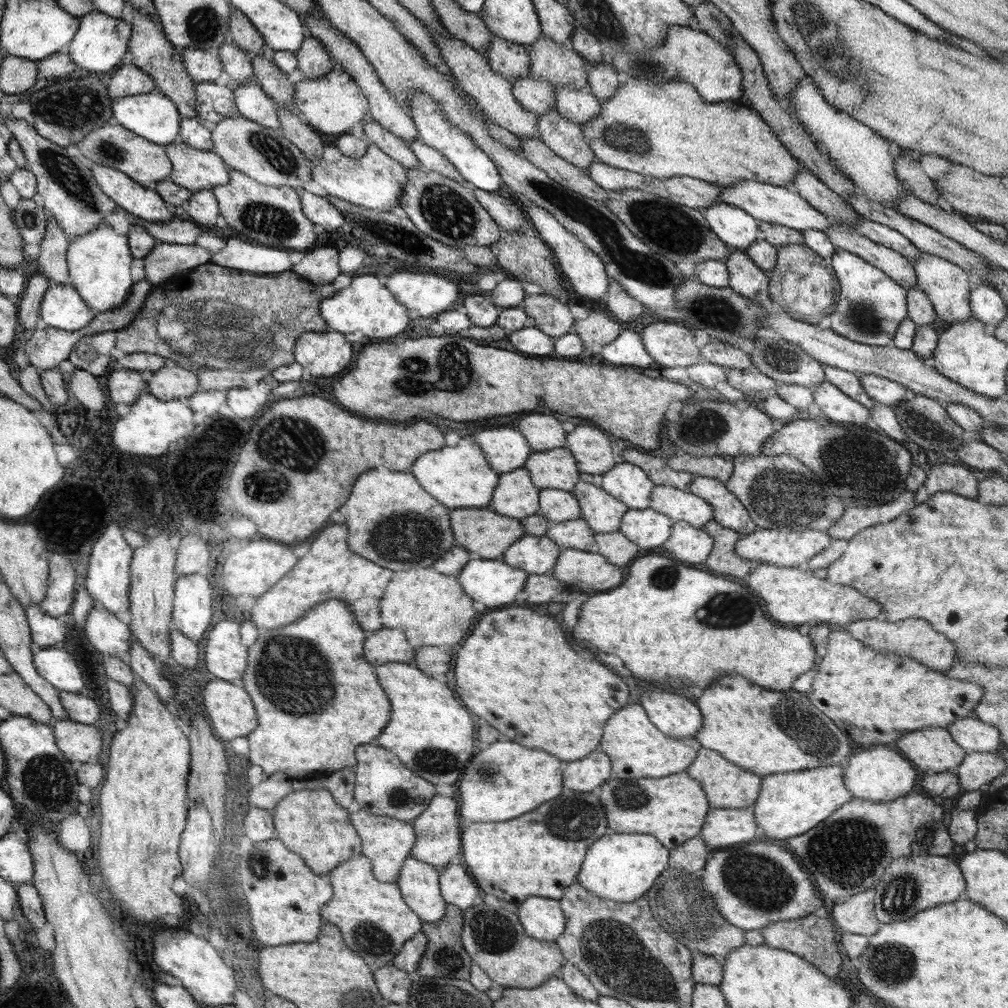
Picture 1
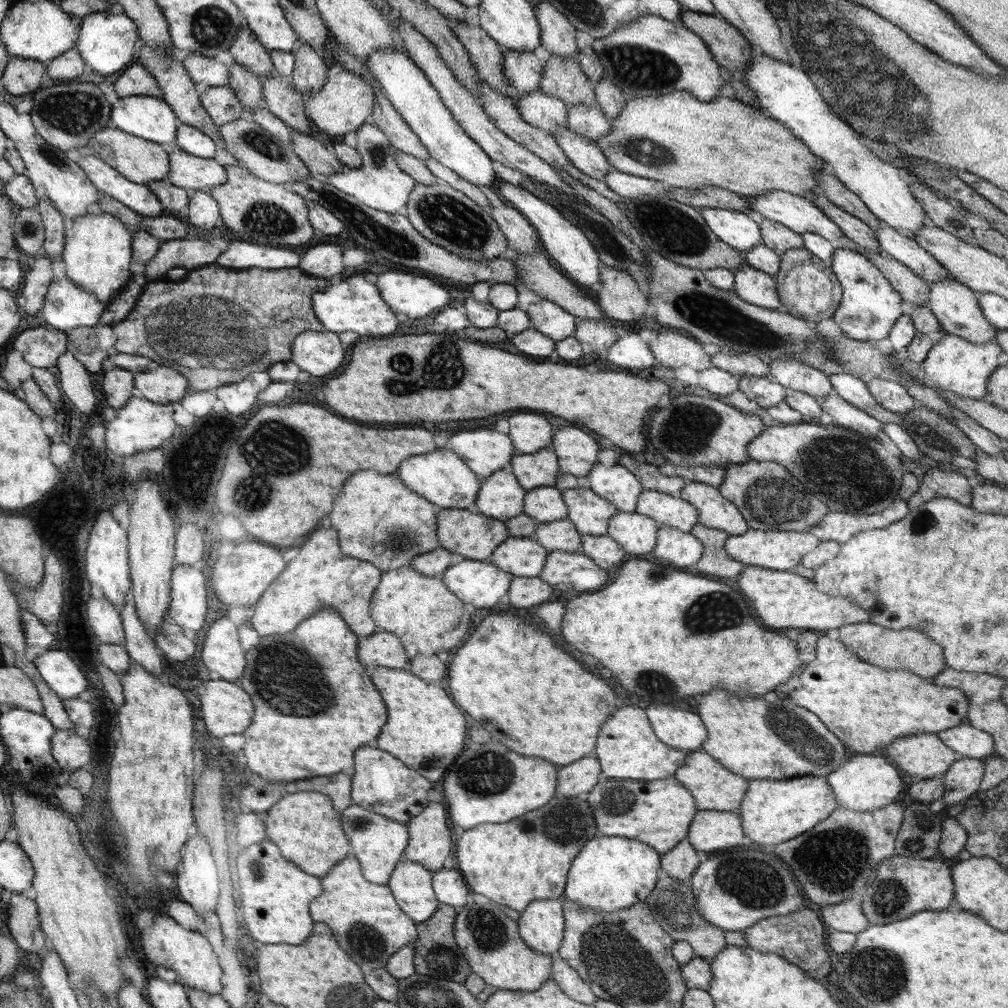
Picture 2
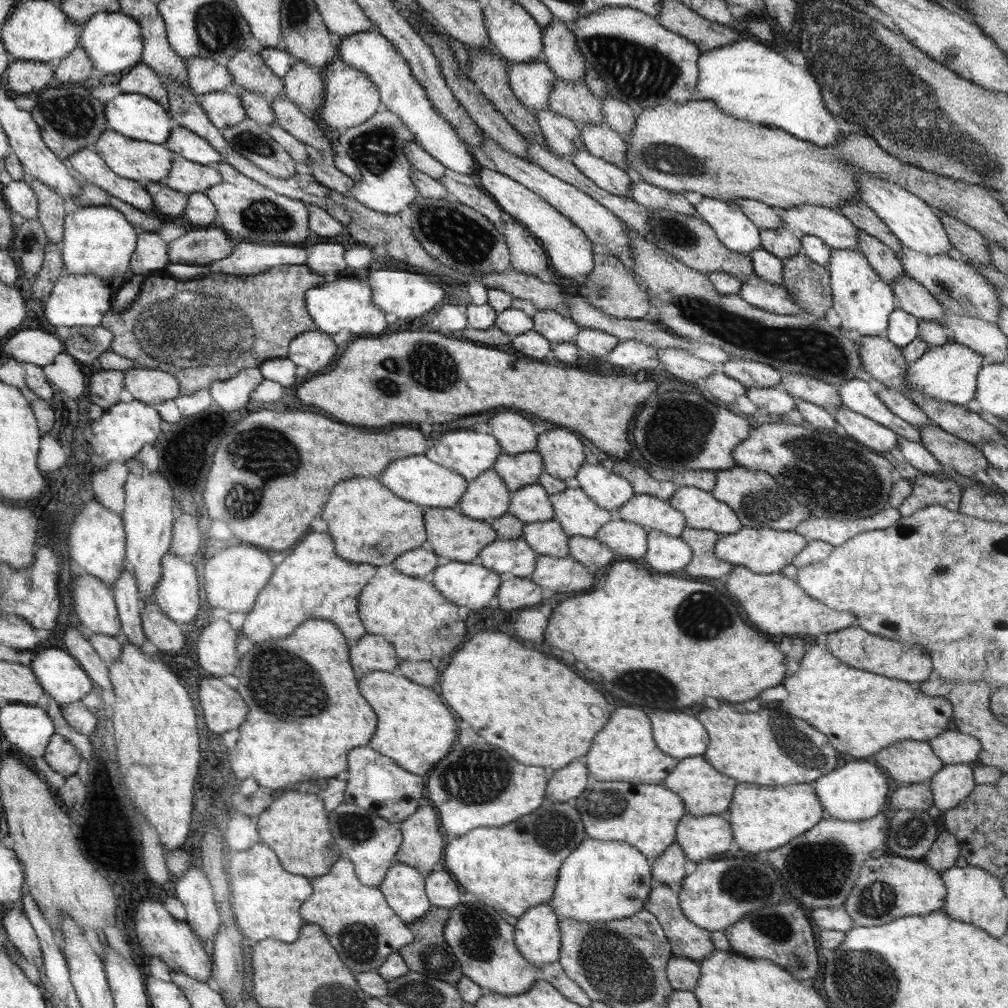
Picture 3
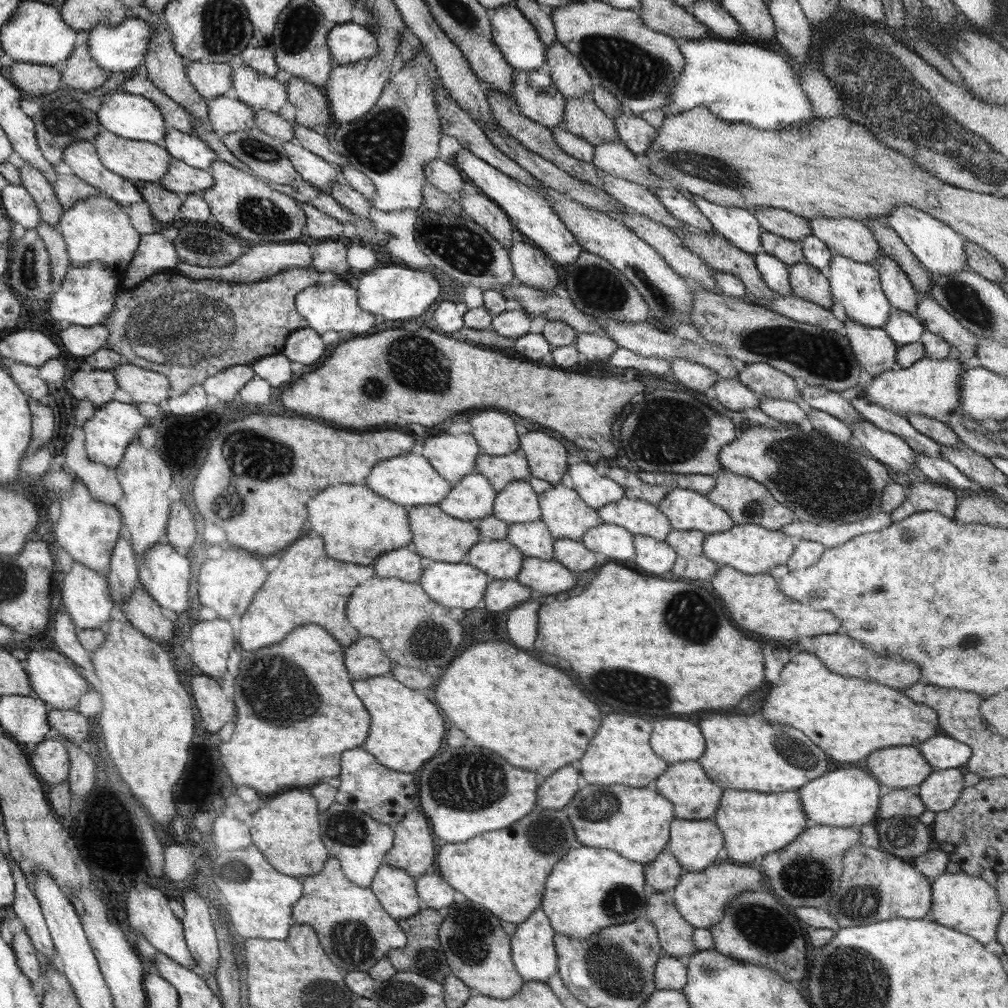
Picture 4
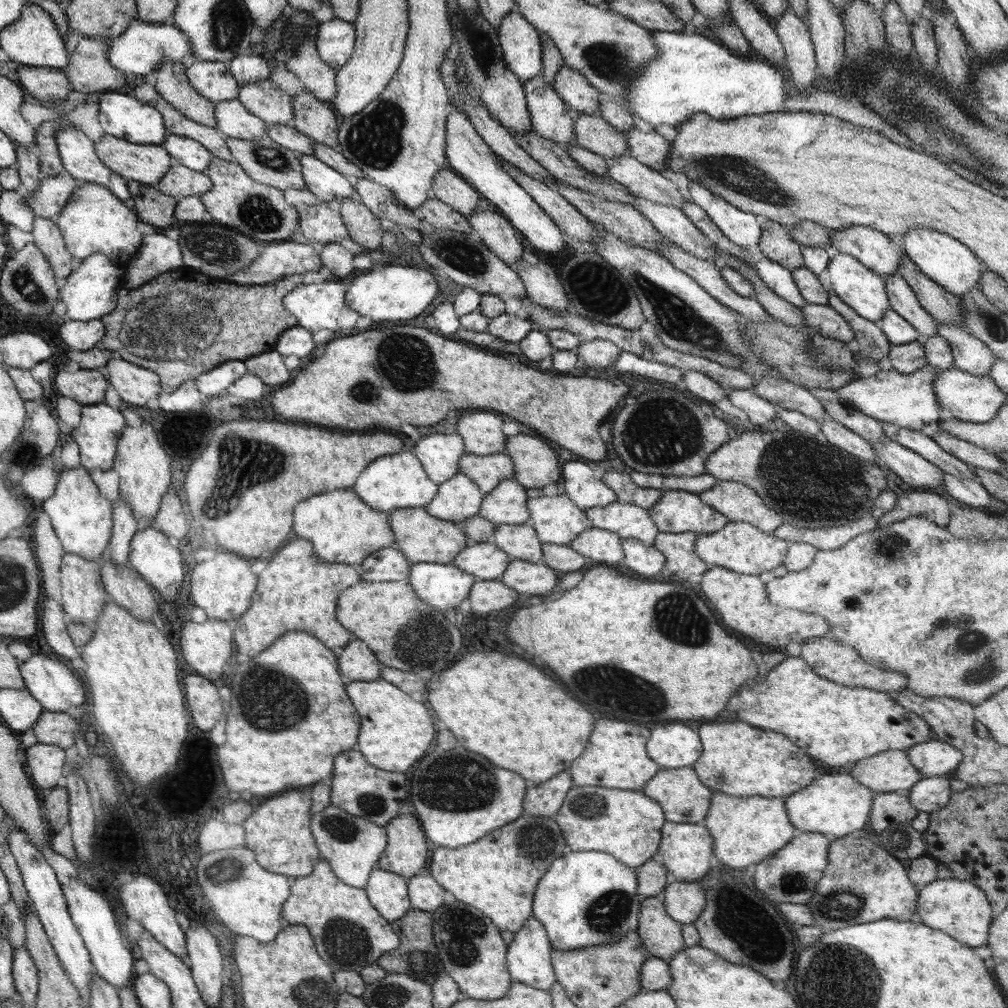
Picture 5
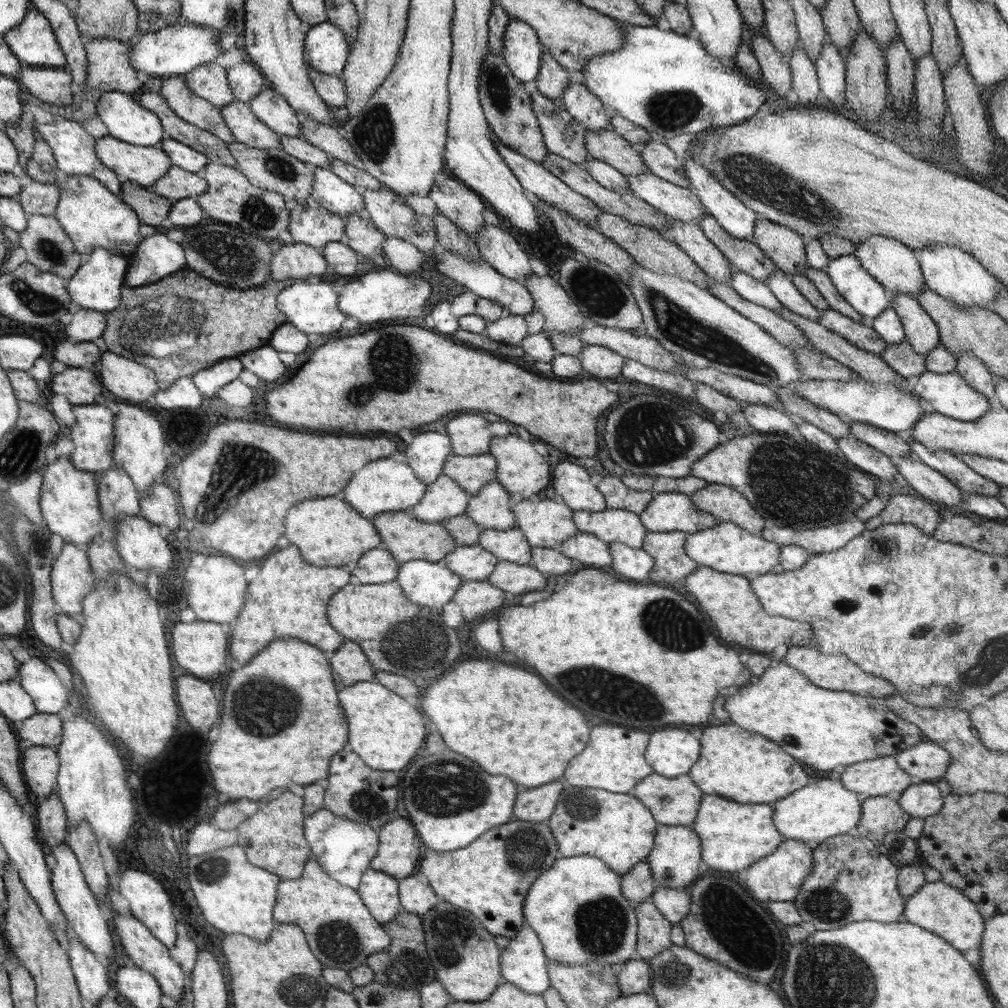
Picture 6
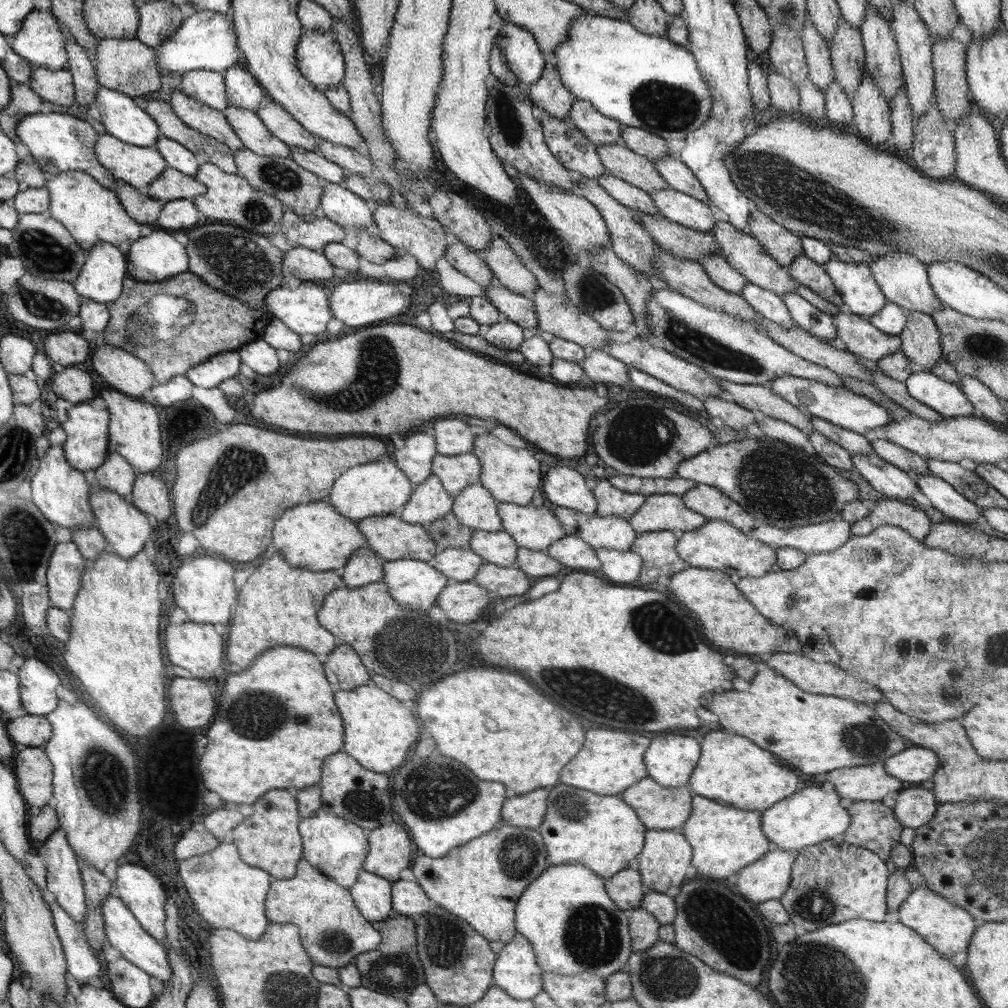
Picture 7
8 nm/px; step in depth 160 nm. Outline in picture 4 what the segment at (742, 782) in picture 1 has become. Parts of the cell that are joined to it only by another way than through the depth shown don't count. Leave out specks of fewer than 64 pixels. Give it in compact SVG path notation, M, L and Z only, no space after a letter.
M698 761L678 762L671 764L652 784L658 794L661 794L666 801L674 804L674 817L681 820L707 820L712 819L724 788L718 786L708 778L707 773Z

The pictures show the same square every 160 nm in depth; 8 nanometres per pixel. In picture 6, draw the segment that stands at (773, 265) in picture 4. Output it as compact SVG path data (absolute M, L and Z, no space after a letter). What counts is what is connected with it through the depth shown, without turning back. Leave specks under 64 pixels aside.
M777 269L772 276L767 278L765 283L782 303L782 306L788 310L808 320L818 321L820 319L821 310L812 306L812 303L808 302L806 297L800 294L794 283L784 275L784 271Z

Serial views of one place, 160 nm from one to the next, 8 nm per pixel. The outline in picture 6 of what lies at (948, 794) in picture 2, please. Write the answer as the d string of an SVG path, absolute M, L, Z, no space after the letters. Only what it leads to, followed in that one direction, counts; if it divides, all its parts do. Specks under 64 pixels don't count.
M934 781L910 785L901 793L898 803L911 818L926 818L940 813L944 794Z

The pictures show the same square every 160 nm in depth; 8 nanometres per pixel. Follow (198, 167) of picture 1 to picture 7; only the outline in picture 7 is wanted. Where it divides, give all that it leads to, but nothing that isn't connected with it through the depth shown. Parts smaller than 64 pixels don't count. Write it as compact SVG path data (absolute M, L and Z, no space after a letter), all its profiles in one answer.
M166 168L147 192L160 201L193 199L207 193L207 186L194 176L184 174L174 168Z

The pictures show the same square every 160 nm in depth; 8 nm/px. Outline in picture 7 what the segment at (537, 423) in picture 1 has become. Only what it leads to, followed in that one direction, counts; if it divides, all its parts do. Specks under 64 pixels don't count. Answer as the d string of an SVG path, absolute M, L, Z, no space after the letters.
M436 420L430 431L437 441L437 453L458 456L472 452L476 444L476 434L468 430L462 420Z

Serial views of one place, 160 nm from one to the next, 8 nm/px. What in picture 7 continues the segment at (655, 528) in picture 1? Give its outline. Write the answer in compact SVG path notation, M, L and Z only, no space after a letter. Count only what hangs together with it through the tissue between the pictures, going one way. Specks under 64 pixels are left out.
M569 534L558 541L554 541L546 550L548 556L560 564L581 570L582 572L596 571L602 566L601 559L596 555L596 549L584 539L572 537Z

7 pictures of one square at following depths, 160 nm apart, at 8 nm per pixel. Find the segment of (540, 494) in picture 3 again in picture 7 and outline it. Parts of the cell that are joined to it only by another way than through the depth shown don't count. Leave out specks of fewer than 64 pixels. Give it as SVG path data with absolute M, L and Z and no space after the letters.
M478 480L455 496L452 512L460 524L474 531L500 532L504 530L500 504L492 491Z

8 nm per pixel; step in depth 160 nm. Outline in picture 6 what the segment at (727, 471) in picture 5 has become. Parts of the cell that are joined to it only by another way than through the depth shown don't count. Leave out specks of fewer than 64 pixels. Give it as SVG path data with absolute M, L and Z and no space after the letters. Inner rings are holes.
M759 431L751 432L743 436L730 436L725 438L724 442L718 445L716 448L713 448L710 452L707 452L703 458L700 458L697 462L694 462L694 465L691 466L691 475L698 478L703 478L706 482L719 484L722 486L729 486L734 490L740 492L744 495L744 498L752 506L758 514L762 514L762 518L766 520L772 520L774 526L780 526L780 528L794 528L794 530L808 530L816 529L822 527L829 527L844 521L852 521L855 516L855 510L858 510L862 505L865 505L875 494L876 490L876 477L872 474L868 474L856 468L847 462L845 462L838 455L833 455L830 453L824 453L822 450L815 447L813 444L810 444L804 441L794 441L794 439L789 435L784 434L774 434L774 433L760 433ZM812 484L816 484L816 488L820 488L818 494L812 494ZM814 500L814 502L812 502Z

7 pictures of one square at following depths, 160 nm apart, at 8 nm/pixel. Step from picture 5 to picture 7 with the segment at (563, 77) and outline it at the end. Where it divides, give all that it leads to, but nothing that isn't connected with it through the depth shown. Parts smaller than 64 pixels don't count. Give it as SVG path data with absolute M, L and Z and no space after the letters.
M575 99L568 120L578 130L583 131L595 147L616 142L621 137L622 125L600 114L585 100Z

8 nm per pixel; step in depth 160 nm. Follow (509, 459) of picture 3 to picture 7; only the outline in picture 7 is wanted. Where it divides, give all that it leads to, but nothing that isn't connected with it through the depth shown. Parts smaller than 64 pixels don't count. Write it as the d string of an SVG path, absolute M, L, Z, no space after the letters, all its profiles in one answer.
M468 453L458 456L437 454L433 460L433 474L441 479L445 490L454 497L480 480L482 462L478 456Z

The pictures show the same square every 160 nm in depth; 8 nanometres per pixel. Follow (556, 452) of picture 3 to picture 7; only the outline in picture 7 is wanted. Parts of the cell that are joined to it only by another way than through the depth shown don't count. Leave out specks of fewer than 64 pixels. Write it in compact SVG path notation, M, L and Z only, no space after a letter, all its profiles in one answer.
M491 433L481 434L476 436L471 454L478 456L483 464L480 481L500 503L528 506L532 494L540 488L540 484L544 484L543 478L540 478L540 462L532 456L530 450L526 450L526 446L512 448Z

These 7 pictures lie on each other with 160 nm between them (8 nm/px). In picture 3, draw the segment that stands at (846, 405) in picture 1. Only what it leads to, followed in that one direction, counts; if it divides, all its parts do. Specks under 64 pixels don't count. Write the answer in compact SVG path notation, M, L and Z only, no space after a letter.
M842 405L832 411L836 422L846 430L849 438L883 456L896 456L899 434Z

